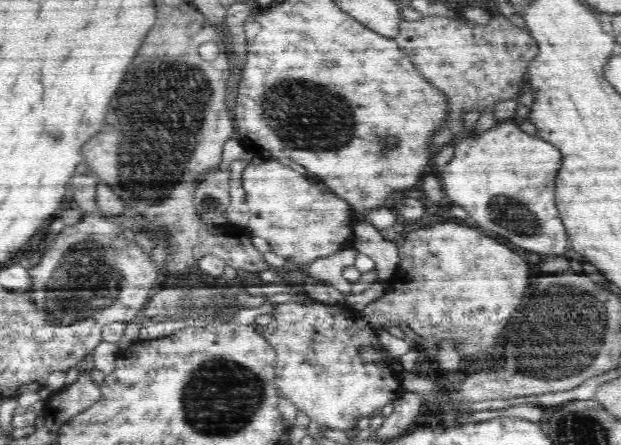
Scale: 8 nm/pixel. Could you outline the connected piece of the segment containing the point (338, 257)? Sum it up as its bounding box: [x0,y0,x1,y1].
[305,253,352,296]

